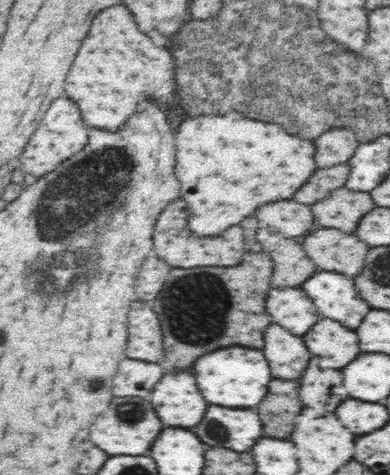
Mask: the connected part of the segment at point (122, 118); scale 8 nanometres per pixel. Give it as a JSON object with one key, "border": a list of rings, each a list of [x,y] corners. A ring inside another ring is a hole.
{"border":[[[110,6],[94,18],[92,28],[76,54],[76,60],[66,78],[66,94],[82,104],[86,126],[102,130],[120,130],[128,118],[138,112],[140,98],[148,98],[158,106],[172,108],[176,104],[174,58],[142,34],[126,6]]]}

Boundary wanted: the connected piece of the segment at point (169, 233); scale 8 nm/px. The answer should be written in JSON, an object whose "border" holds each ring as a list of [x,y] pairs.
{"border":[[[174,200],[170,202],[164,212],[160,214],[158,222],[156,222],[156,228],[154,228],[154,250],[158,252],[158,256],[168,262],[170,266],[176,266],[176,268],[196,268],[196,266],[222,266],[222,264],[236,264],[236,258],[240,256],[240,262],[242,262],[242,256],[244,256],[244,230],[240,226],[232,226],[228,228],[222,236],[214,236],[214,238],[198,238],[194,236],[190,230],[188,230],[188,206],[184,200]]]}

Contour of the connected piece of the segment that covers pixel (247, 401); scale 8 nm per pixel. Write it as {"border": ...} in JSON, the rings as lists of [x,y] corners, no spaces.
{"border":[[[240,346],[222,348],[218,352],[204,354],[194,364],[194,376],[196,376],[196,382],[198,382],[198,388],[200,388],[202,396],[210,404],[226,406],[226,408],[258,406],[262,402],[262,398],[266,396],[266,392],[268,392],[268,382],[272,380],[270,366],[268,366],[262,350],[240,348]]]}

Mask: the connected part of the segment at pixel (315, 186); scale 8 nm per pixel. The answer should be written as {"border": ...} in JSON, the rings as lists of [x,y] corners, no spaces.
{"border":[[[338,164],[326,170],[316,170],[314,176],[294,194],[294,200],[302,204],[314,204],[330,196],[334,190],[342,188],[346,184],[348,174],[350,174],[348,164]]]}

